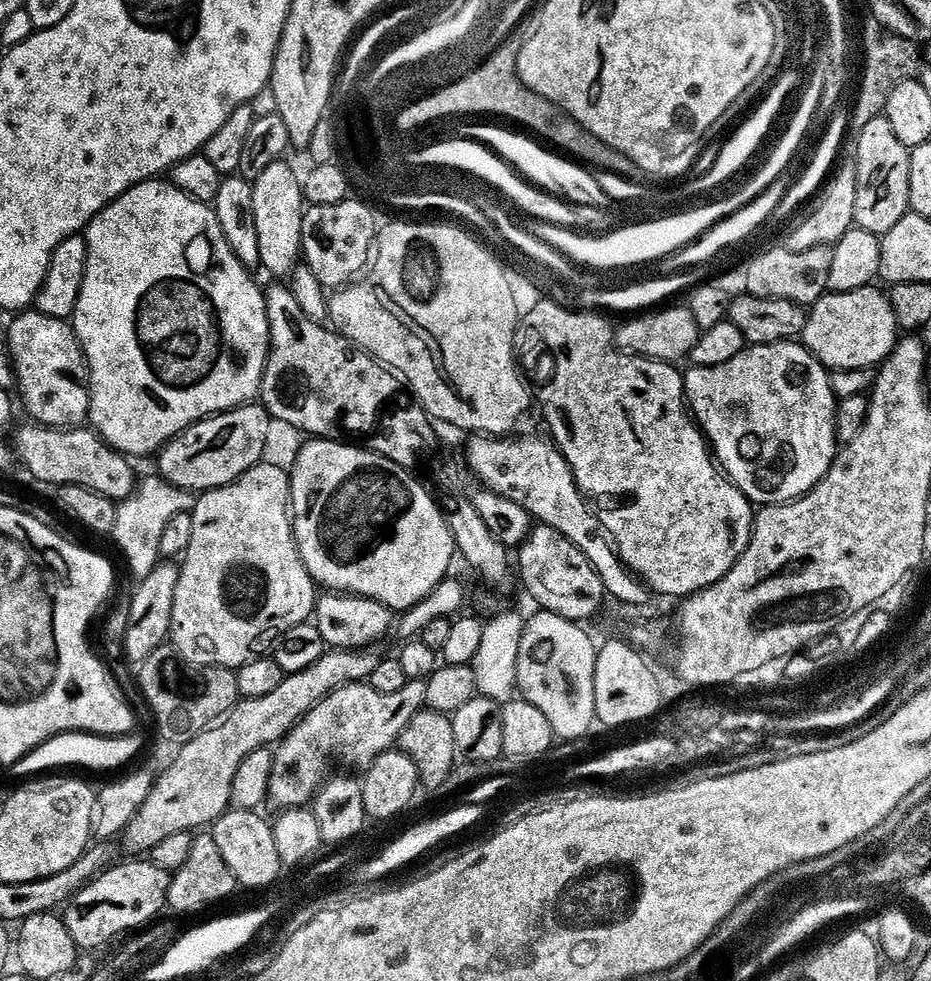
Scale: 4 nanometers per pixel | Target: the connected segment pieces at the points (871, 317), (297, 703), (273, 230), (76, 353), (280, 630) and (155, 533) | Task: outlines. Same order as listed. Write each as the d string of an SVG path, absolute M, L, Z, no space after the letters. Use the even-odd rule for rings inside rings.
M869 286L853 292L826 294L817 304L811 305L808 321L802 333L802 343L829 370L872 368L883 364L888 355L896 349L898 343L896 332L898 333L898 325L887 295L883 291L880 293L876 286Z
M328 650L314 666L310 666L301 672L285 675L282 686L274 690L274 694L266 694L262 698L241 699L240 703L224 717L223 720L207 728L205 732L198 733L193 740L188 741L179 749L180 752L172 760L172 765L161 776L155 777L150 794L146 802L134 814L134 818L124 827L122 841L132 854L148 854L151 848L188 832L191 828L204 830L216 823L217 818L229 811L232 803L232 787L234 786L234 774L238 774L238 766L254 750L275 745L275 740L280 741L291 731L293 725L311 710L324 696L328 696L336 688L344 684L358 684L367 681L370 674L374 674L374 666L382 659L381 653L376 650Z
M283 159L275 160L266 170L255 177L254 222L258 226L258 250L260 268L268 271L272 278L288 278L301 263L304 250L304 213L306 201L301 177Z
M25 310L15 317L16 320L12 324L12 329L8 332L6 343L10 351L12 351L12 360L16 363L16 378L18 381L18 393L24 399L24 408L29 412L31 419L35 423L43 424L45 428L78 428L81 427L89 419L88 407L92 401L89 389L85 387L88 384L88 362L84 359L84 351L78 338L76 331L73 330L71 323L67 320L59 320L58 318L50 318L46 314L42 314L38 310Z
M261 462L255 464L250 471L242 474L234 481L233 484L227 484L221 488L214 488L211 492L203 493L195 501L194 507L191 509L192 518L192 541L188 547L186 556L187 564L181 567L180 581L178 582L178 590L174 590L174 614L172 615L172 630L170 633L170 644L179 655L183 656L189 664L217 664L223 668L231 668L239 670L243 664L247 664L257 654L264 652L273 647L274 638L286 634L288 628L293 628L299 624L307 624L313 619L316 602L318 599L318 585L313 580L312 575L306 570L306 566L302 562L302 554L296 545L296 535L292 529L292 513L290 511L290 501L292 499L292 481L289 473L284 472L276 464L268 464L269 462ZM220 588L224 589L227 594L240 594L245 588L272 588L272 596L268 596L268 612L264 612L260 624L244 624L244 620L236 620L236 616L228 616L228 612L224 612L224 604L220 604Z
M153 474L149 480L141 479L138 487L129 500L119 501L116 509L116 530L114 539L128 563L130 571L136 575L137 581L142 581L150 575L156 565L161 563L160 539L162 530L170 526L176 516L183 516L193 503L193 493L174 486L168 480Z

